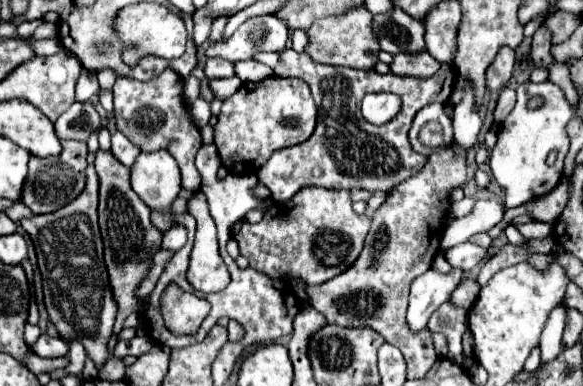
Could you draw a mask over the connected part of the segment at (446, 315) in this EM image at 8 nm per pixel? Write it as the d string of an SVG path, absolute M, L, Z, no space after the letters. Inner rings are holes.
M451 302L441 304L433 316L429 318L429 330L441 332L449 340L449 358L453 358L455 364L463 362L463 350L461 350L461 336L467 330L467 310L455 308Z

